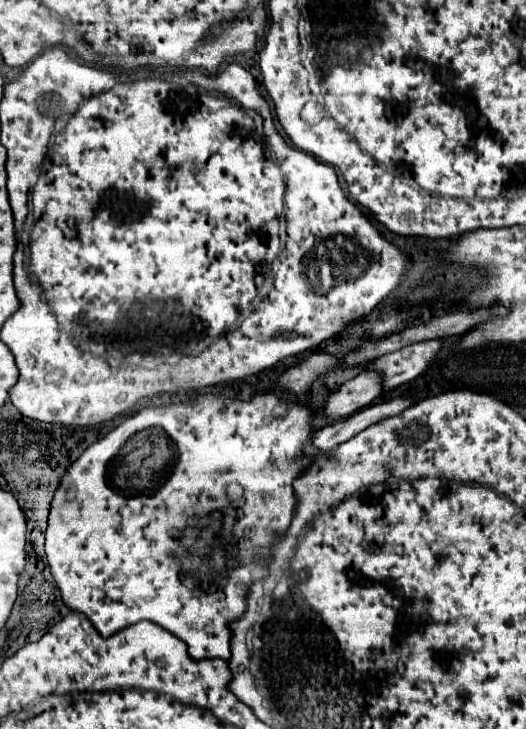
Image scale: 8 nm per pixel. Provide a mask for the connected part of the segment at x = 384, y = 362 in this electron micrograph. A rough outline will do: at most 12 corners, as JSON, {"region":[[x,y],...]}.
{"region":[[442,339],[412,343],[370,367],[390,391],[416,379],[436,359]]}

